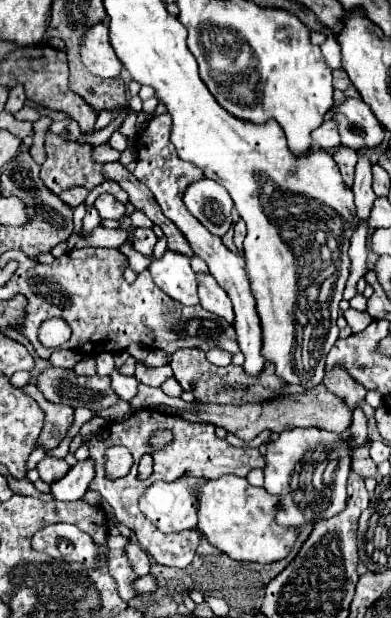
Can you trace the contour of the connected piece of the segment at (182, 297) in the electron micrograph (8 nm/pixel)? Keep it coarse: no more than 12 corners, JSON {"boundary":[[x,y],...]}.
{"boundary":[[186,255],[150,259],[150,275],[182,305],[198,305]]}

